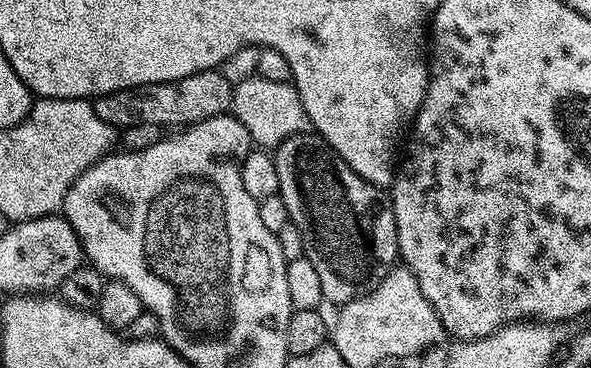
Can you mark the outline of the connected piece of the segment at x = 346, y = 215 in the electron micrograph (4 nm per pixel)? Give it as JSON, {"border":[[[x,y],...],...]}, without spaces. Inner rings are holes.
{"border":[[[299,132],[293,134],[288,140],[281,142],[273,151],[274,163],[276,164],[276,176],[280,176],[278,193],[281,194],[284,204],[288,208],[288,216],[291,223],[294,223],[303,237],[304,257],[311,261],[316,268],[317,275],[320,276],[320,286],[323,289],[323,296],[327,303],[338,302],[345,304],[354,298],[359,298],[362,294],[367,294],[369,290],[374,290],[381,282],[390,275],[390,271],[395,269],[398,257],[398,241],[396,240],[396,216],[394,215],[394,206],[390,202],[390,195],[383,187],[374,186],[368,180],[364,180],[344,160],[329,144],[318,137],[313,132]]]}

